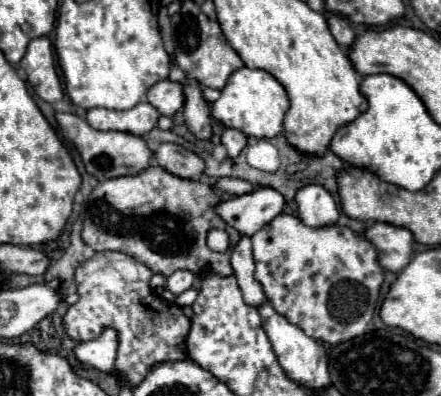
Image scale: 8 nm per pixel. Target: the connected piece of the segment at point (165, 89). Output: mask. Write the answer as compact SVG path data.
M163 79L155 83L147 91L147 101L161 113L161 115L175 115L183 103L185 103L185 93L183 93L183 83Z

